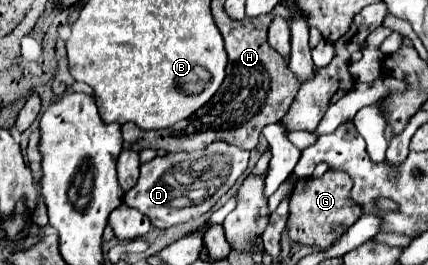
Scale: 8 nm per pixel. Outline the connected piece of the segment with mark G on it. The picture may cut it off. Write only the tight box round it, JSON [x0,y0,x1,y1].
[288,171,362,247]

